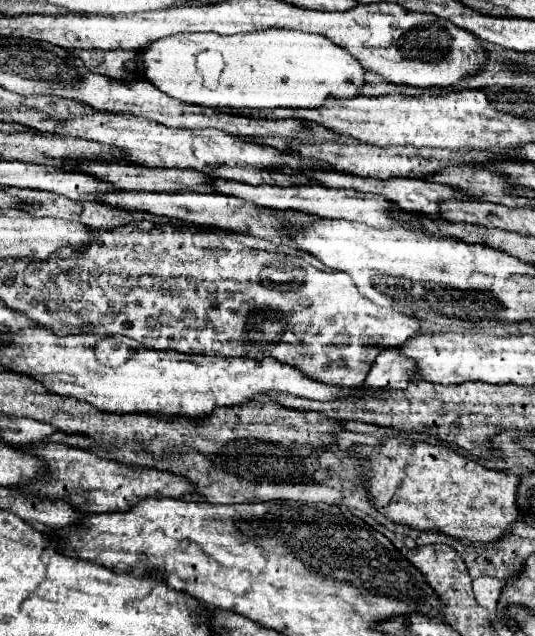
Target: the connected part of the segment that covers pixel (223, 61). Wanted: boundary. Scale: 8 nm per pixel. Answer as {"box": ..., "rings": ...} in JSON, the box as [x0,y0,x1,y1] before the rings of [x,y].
{"box":[144,30,366,114],"rings":[[[258,30],[258,32],[246,32],[246,34],[232,34],[232,36],[222,36],[222,34],[214,34],[214,32],[206,32],[206,34],[176,34],[176,36],[168,36],[162,38],[158,42],[152,42],[146,50],[144,50],[144,74],[146,78],[162,88],[168,96],[186,102],[186,104],[196,104],[196,106],[208,106],[208,108],[216,108],[220,112],[230,112],[230,110],[242,110],[244,114],[250,114],[250,110],[274,110],[274,108],[320,108],[324,106],[324,102],[328,98],[334,100],[348,100],[354,98],[362,92],[364,88],[364,74],[366,68],[358,62],[358,58],[354,58],[346,48],[336,46],[330,38],[320,36],[320,34],[308,34],[308,32],[300,32],[300,30]]]}

